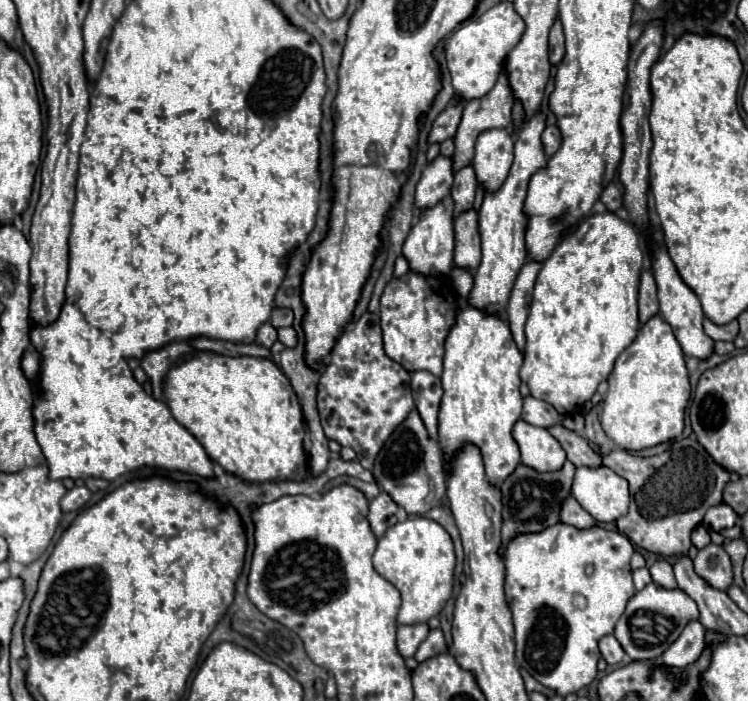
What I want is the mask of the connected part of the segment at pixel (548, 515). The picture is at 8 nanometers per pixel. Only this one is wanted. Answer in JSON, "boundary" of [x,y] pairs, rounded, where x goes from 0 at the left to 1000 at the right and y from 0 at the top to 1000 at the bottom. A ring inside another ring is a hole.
{"boundary":[[[757,658],[754,666],[749,672],[741,672],[741,675],[719,675],[703,663],[690,666],[690,672],[668,695],[671,718],[674,718],[674,726],[671,726],[671,738],[674,738],[671,772],[674,772],[674,780],[693,760],[725,757],[733,749],[741,749],[749,743],[749,720],[751,720],[751,712],[757,712],[757,706],[762,706],[767,669],[770,666],[762,658]]]}

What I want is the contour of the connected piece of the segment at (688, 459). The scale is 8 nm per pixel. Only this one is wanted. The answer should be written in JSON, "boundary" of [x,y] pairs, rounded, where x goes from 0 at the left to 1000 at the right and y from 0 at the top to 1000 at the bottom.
{"boundary":[[[928,623],[904,626],[888,646],[874,652],[850,652],[824,635],[813,649],[805,649],[799,635],[794,643],[802,649],[805,663],[821,669],[842,689],[842,729],[824,743],[826,757],[864,786],[917,792],[925,777],[925,755],[939,746],[949,723],[965,718],[965,698],[976,675],[960,663]]]}

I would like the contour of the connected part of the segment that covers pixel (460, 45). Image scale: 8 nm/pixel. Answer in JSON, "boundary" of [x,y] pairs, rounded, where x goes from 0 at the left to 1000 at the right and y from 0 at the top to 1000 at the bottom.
{"boundary":[[[671,1],[655,16],[650,16],[642,27],[623,30],[615,41],[604,47],[604,53],[596,58],[596,87],[604,104],[604,121],[618,144],[644,138],[660,124],[674,81],[682,76],[687,61],[693,61],[701,41],[703,33],[690,19],[687,4]]]}

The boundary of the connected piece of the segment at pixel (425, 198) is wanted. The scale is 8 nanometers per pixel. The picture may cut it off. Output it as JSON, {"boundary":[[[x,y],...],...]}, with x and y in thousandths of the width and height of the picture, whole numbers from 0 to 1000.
{"boundary":[[[586,221],[564,244],[556,267],[556,295],[578,295],[604,272],[604,227]]]}

